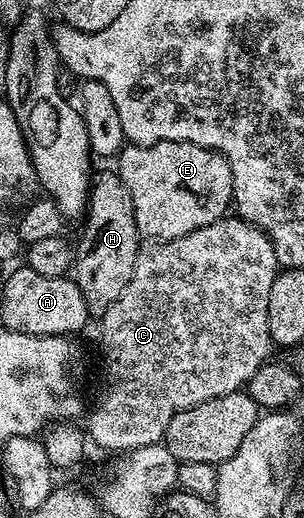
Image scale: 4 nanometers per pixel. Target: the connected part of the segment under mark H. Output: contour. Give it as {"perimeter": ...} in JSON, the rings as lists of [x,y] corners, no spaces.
{"perimeter":[[[115,170],[97,172],[93,176],[82,223],[84,229],[78,245],[76,243],[72,277],[84,295],[91,318],[100,319],[131,281],[140,248],[132,195]]]}

